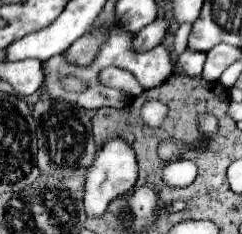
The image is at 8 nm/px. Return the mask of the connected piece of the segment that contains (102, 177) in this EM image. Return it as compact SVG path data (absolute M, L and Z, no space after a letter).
M121 138L109 140L101 150L97 150L93 166L89 168L89 174L87 174L87 184L85 184L85 212L87 212L87 216L89 218L103 216L109 202L113 198L123 196L127 190L131 190L135 186L135 180L137 180L135 152Z

